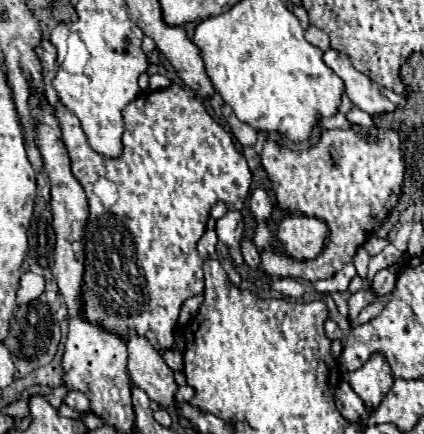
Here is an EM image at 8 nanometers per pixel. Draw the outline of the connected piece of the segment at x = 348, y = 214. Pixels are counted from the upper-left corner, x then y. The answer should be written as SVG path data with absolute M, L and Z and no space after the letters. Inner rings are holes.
M354 126L352 130L326 130L316 146L302 152L282 148L268 140L262 150L262 164L274 184L280 208L320 218L329 230L323 252L313 260L298 262L286 254L276 254L274 250L262 252L260 268L272 276L304 278L312 282L332 278L344 264L352 262L356 250L382 224L402 192L404 164L400 138L394 130L364 130L360 126ZM360 134L378 136L380 142L368 144Z

